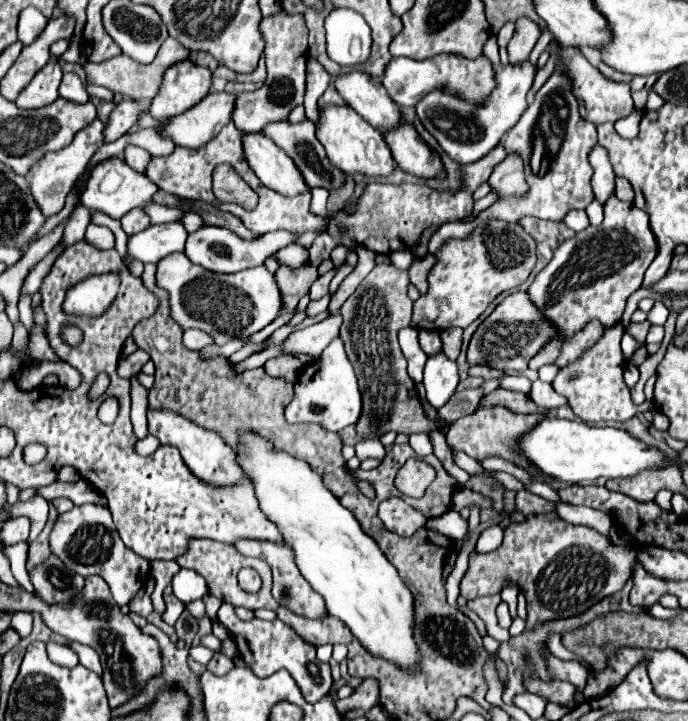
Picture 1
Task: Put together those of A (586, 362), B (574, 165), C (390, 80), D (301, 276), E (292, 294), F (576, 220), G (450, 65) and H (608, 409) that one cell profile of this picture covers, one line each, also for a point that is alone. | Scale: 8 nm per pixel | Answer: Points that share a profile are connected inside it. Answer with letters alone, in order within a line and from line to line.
A H
B
C G
D E
F

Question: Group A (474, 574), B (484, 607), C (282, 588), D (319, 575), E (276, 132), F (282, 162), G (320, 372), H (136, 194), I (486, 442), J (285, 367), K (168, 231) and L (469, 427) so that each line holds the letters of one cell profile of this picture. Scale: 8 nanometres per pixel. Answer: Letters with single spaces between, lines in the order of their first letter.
A
B
C
D
E
F
G
H
I L
J
K

